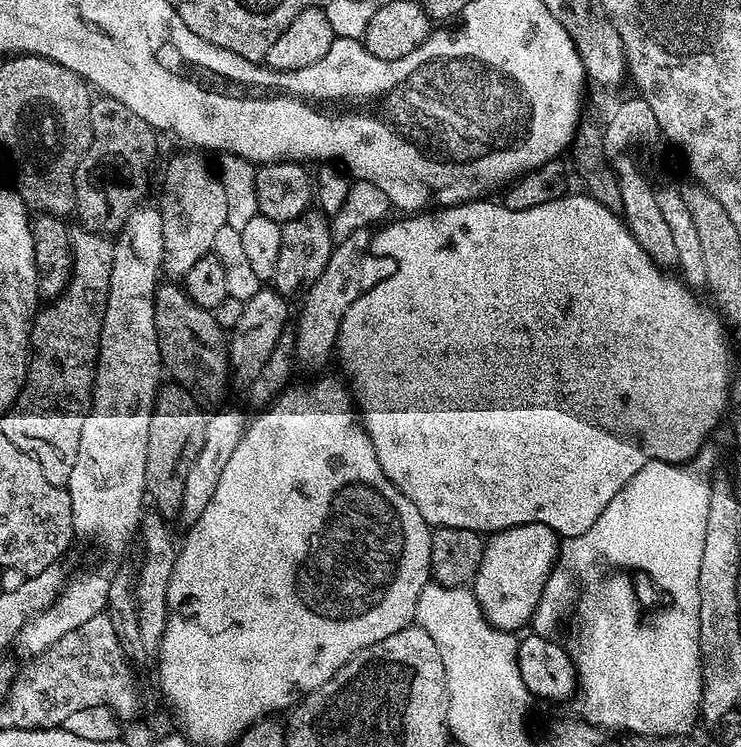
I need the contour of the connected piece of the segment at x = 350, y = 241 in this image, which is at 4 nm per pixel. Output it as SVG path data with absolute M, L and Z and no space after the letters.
M369 229L354 230L350 238L339 241L330 254L330 262L326 262L326 270L318 277L318 282L310 286L310 290L302 297L304 305L300 308L300 317L295 317L294 329L296 332L296 357L295 359L305 364L308 368L320 368L328 360L328 355L333 355L336 339L340 333L340 323L346 310L360 295L361 285L356 285L356 267L360 264L364 252L370 248Z

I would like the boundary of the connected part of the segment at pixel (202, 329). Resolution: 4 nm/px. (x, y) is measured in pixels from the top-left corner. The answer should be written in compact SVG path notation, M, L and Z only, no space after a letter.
M166 284L157 287L154 314L163 367L167 371L169 368L171 379L197 400L205 405L216 404L224 396L224 383L230 380L225 329L218 326L215 315L209 309L194 303L183 287Z

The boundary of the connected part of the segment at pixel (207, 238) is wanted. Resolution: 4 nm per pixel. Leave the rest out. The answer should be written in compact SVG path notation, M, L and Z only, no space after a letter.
M176 156L164 172L164 193L158 207L162 214L162 242L164 267L172 278L182 278L198 262L209 255L218 230L227 222L226 190L215 171L208 169L196 156Z

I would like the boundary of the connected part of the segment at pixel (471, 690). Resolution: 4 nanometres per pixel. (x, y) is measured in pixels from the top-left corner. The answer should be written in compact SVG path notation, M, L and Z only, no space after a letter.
M435 582L428 583L422 594L418 594L415 623L434 638L434 646L438 646L438 654L442 654L448 687L448 720L488 720L488 724L520 720L520 724L530 724L530 697L522 682L522 674L518 674L517 645L509 633L498 632L489 624L471 587L447 588Z

